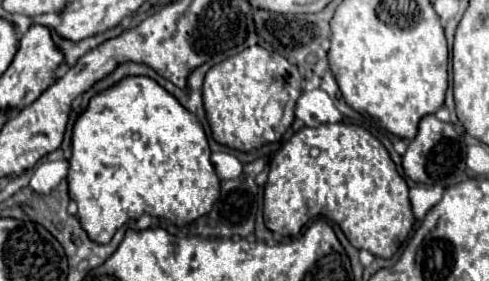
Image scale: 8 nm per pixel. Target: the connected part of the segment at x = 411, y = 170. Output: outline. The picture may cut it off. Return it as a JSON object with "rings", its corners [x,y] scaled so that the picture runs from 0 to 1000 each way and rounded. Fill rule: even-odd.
{"rings":[[[888,406],[867,413],[855,441],[851,491],[834,512],[834,534],[822,555],[822,598],[834,633],[859,655],[875,655],[875,662],[888,662],[888,655],[924,662],[928,648],[941,648],[953,612],[941,477],[928,463],[924,441],[900,434]]]}

